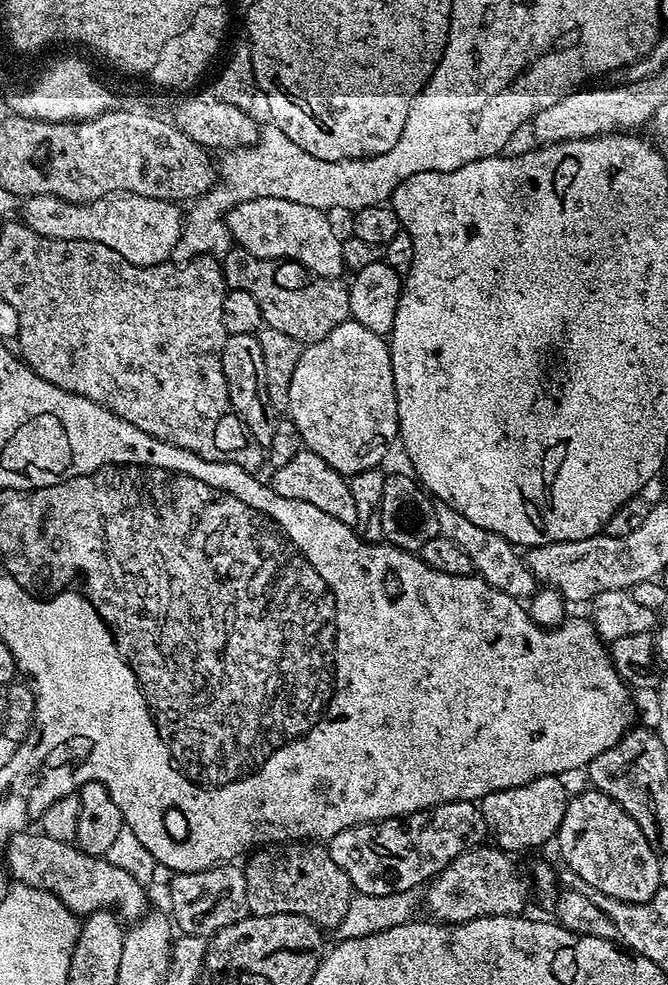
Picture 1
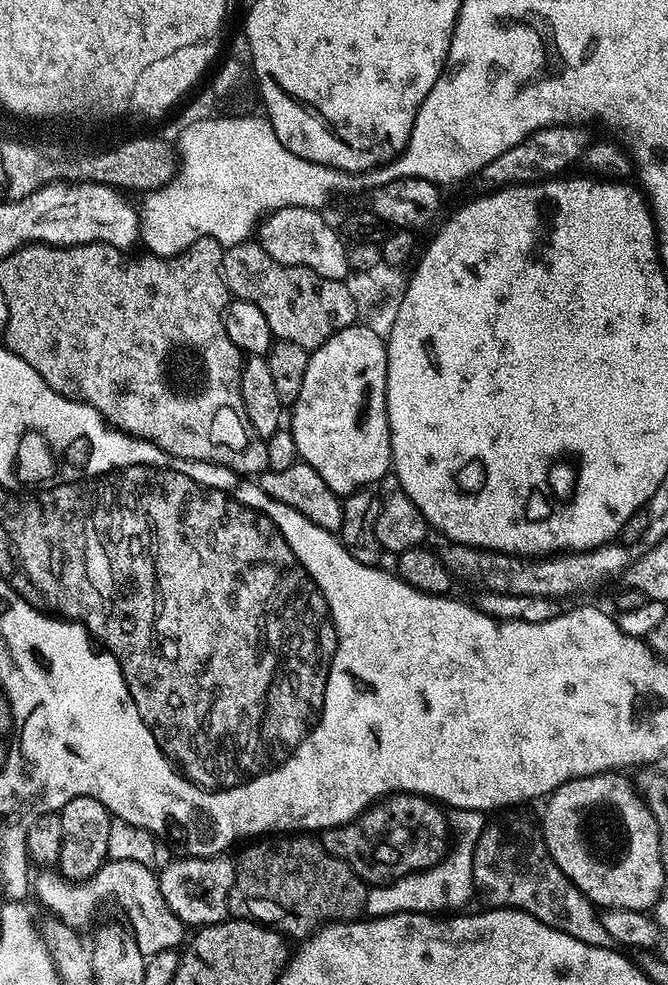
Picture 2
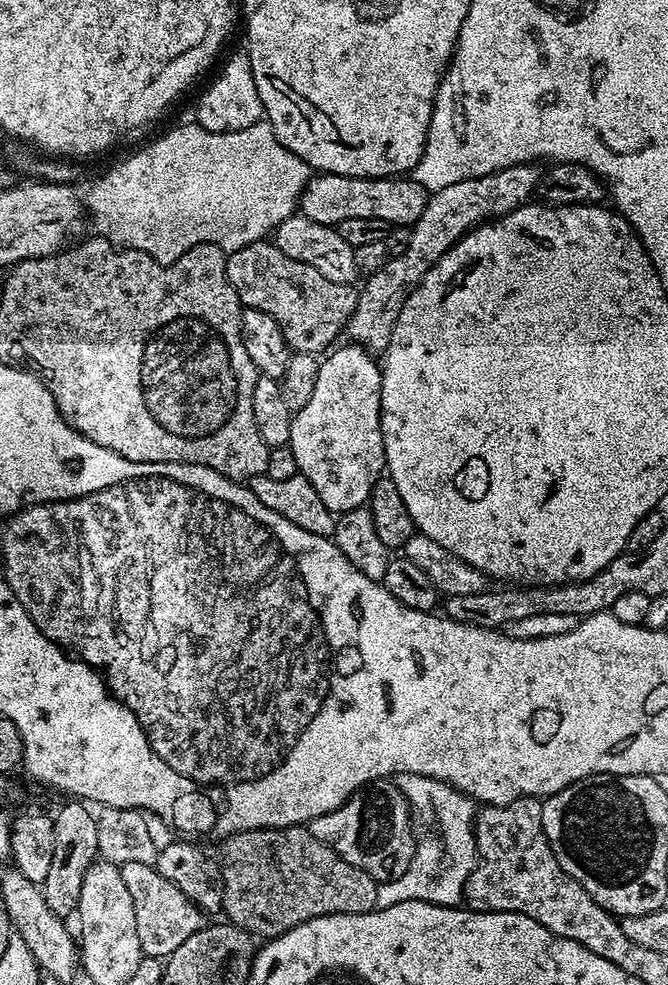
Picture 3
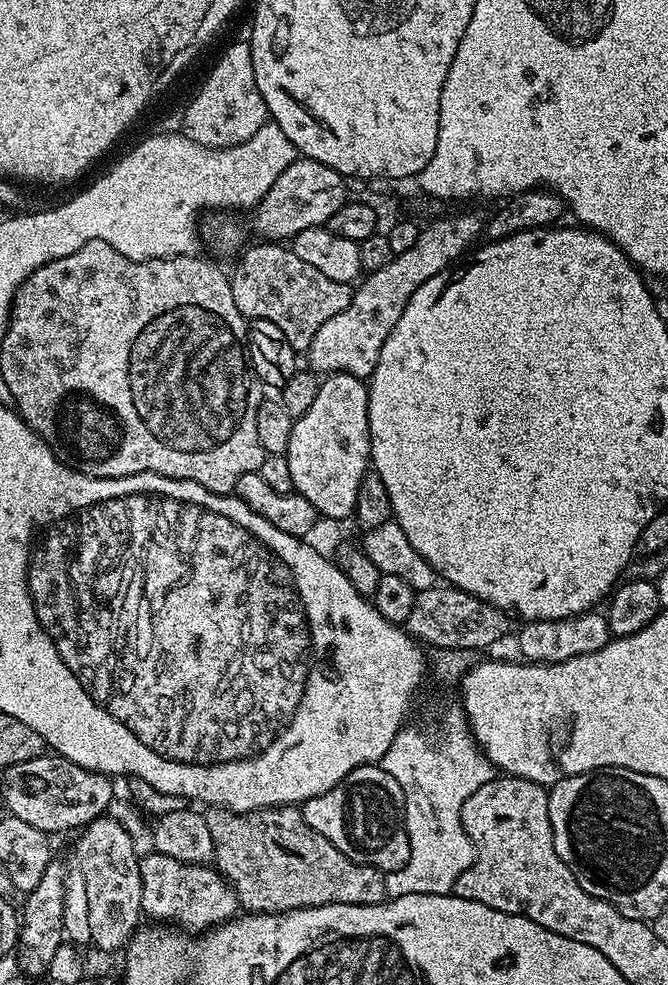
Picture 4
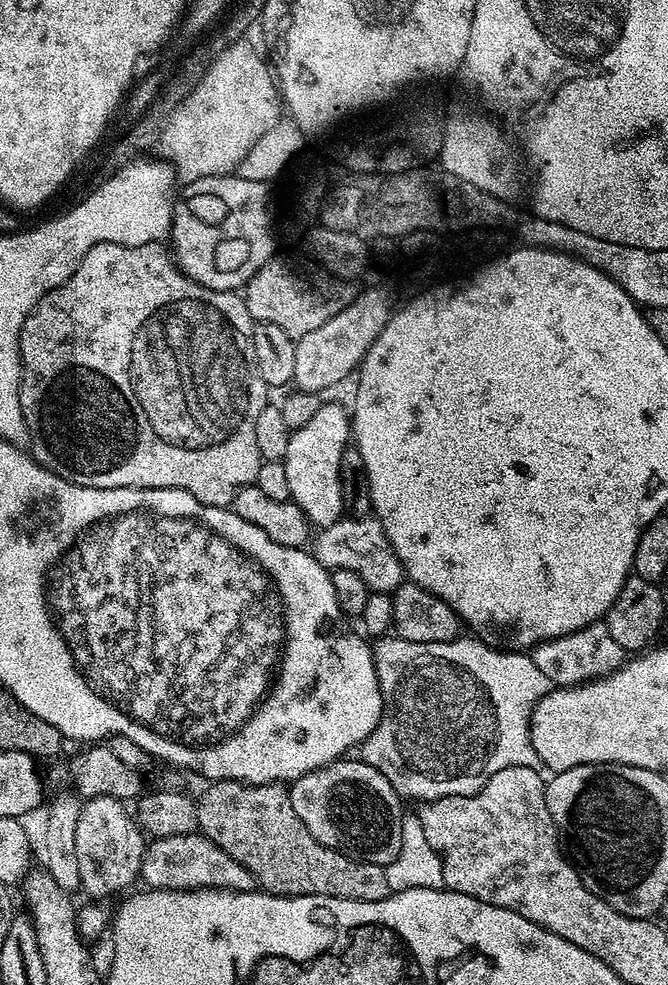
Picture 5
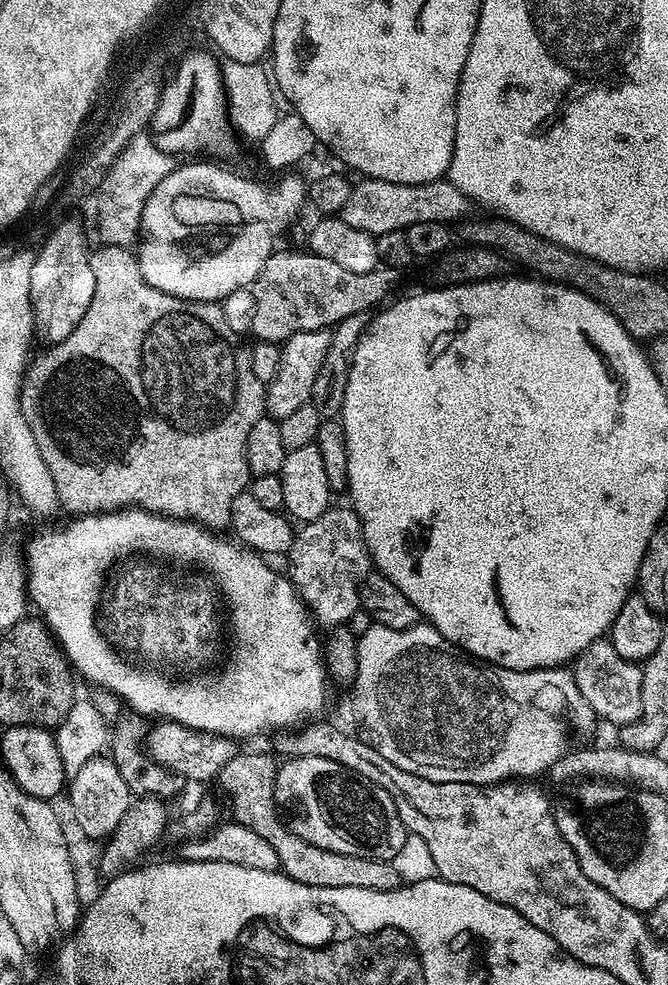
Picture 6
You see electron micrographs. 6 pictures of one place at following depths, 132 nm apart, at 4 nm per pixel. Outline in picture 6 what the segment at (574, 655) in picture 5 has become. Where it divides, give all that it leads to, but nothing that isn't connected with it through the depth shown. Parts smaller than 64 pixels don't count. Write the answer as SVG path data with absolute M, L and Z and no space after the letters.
M601 638L591 643L576 656L570 671L579 693L586 698L587 704L599 719L614 718L617 725L641 719L644 709L641 696L643 667L637 661L622 658L611 639Z

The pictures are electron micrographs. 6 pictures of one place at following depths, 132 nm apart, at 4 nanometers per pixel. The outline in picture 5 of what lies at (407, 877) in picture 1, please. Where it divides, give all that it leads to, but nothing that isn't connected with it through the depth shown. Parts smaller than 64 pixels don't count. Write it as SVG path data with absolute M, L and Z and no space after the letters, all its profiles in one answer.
M341 758L335 760L333 764L328 764L324 768L317 768L314 772L307 772L305 776L299 776L298 779L291 781L288 788L288 797L294 806L298 818L302 818L302 826L306 826L306 830L310 830L310 834L314 834L314 838L318 838L318 842L322 842L326 846L330 846L334 850L338 850L342 854L346 854L355 860L365 860L366 862L374 862L375 864L388 865L398 858L398 854L405 851L406 848L406 831L404 832L404 812L400 809L402 797L400 793L394 790L394 786L386 779L381 772L374 770L374 766L370 766L363 758L356 760L348 760L352 758Z

